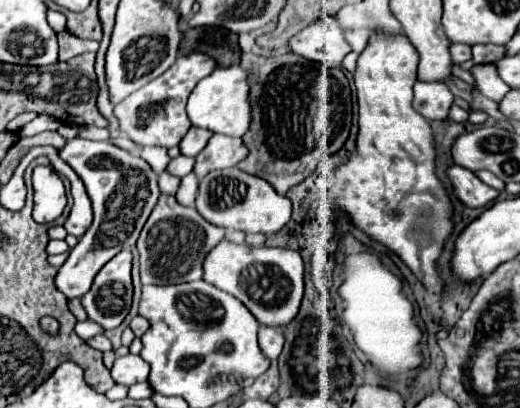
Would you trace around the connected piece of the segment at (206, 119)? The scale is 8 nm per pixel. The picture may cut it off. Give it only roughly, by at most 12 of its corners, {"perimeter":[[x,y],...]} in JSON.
{"perimeter":[[216,68],[188,98],[190,122],[244,136],[252,122],[248,72]]}

